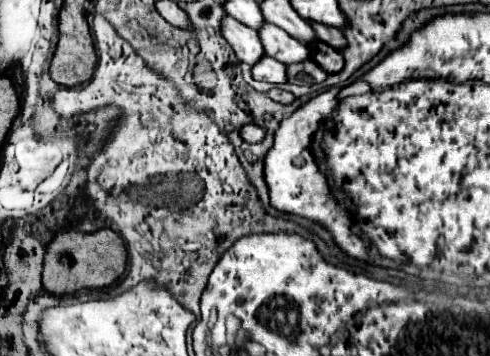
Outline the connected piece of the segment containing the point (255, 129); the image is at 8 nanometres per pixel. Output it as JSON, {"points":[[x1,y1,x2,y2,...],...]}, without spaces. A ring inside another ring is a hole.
{"points":[[249,123,249,125,245,125,245,127,241,129,241,137,243,137,247,143,261,143,261,141,265,139,265,131,263,131,259,125]]}

